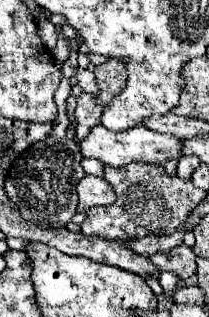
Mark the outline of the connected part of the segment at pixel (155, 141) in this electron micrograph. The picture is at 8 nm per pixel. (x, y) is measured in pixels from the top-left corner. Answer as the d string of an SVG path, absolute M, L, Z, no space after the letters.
M95 125L89 135L77 143L79 151L83 157L93 157L99 159L103 165L111 165L111 167L123 167L127 163L157 163L163 165L167 159L175 157L179 159L179 145L181 139L177 137L167 137L163 133L151 133L149 129L145 129L143 125L131 127L127 131L109 131L103 125Z

